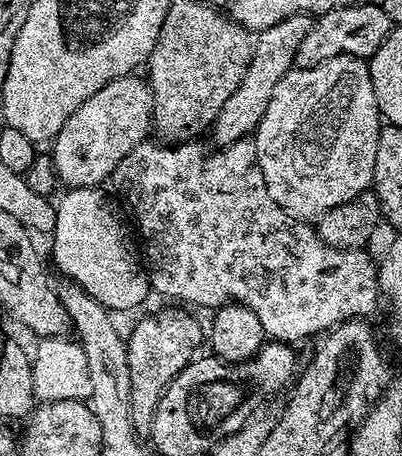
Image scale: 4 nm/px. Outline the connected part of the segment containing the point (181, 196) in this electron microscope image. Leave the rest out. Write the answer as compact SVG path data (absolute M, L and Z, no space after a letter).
M251 138L234 139L225 142L223 146L221 151L216 151L213 155L204 155L204 147L200 143L180 143L177 147L145 145L137 147L116 166L110 183L111 186L116 186L116 191L122 198L128 199L132 219L136 222L136 231L140 234L140 243L144 246L142 259L146 264L151 290L155 294L157 291L158 294L165 295L168 301L183 301L188 305L197 303L200 307L208 307L207 309L221 306L222 301L242 303L254 313L258 313L258 321L262 321L262 329L269 340L289 345L296 345L299 339L304 339L307 335L316 335L319 331L324 330L327 332L337 324L344 324L348 320L370 316L368 314L376 307L376 298L381 298L382 295L377 260L373 259L364 249L343 251L326 245L326 241L322 241L322 237L316 232L315 226L311 222L296 219L290 213L286 213L286 209L282 209L278 205L278 201L274 201L274 197L270 197L270 189L266 189L264 174L260 166L256 164L256 144Z

